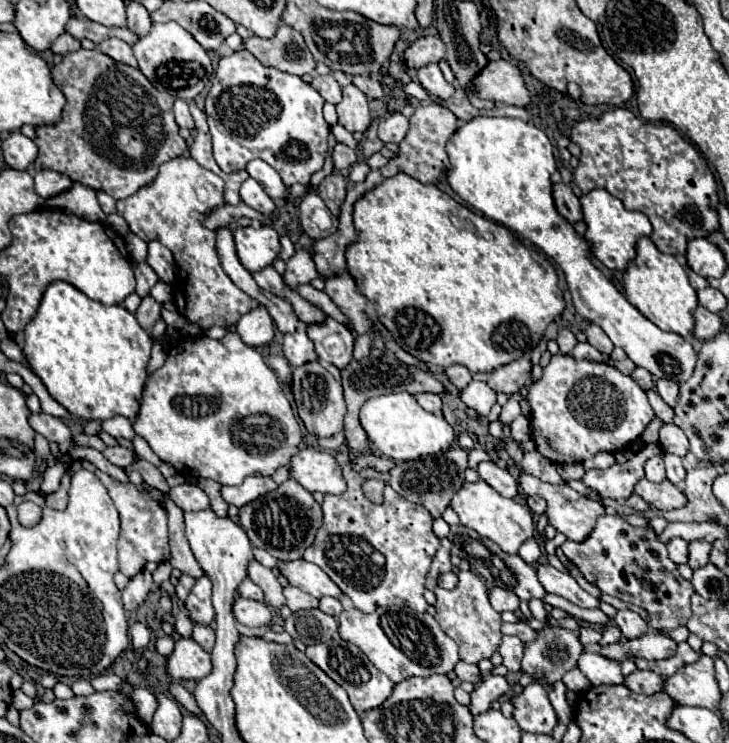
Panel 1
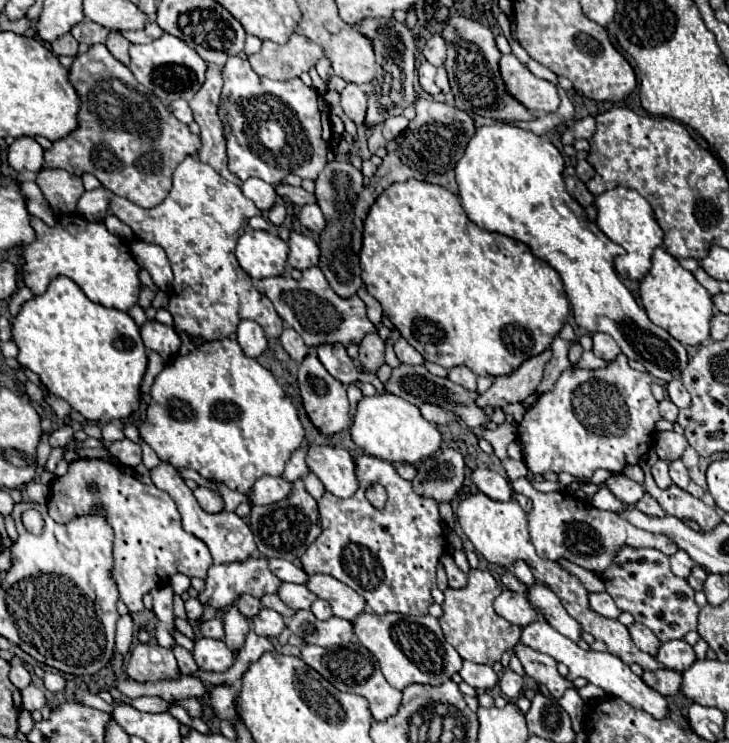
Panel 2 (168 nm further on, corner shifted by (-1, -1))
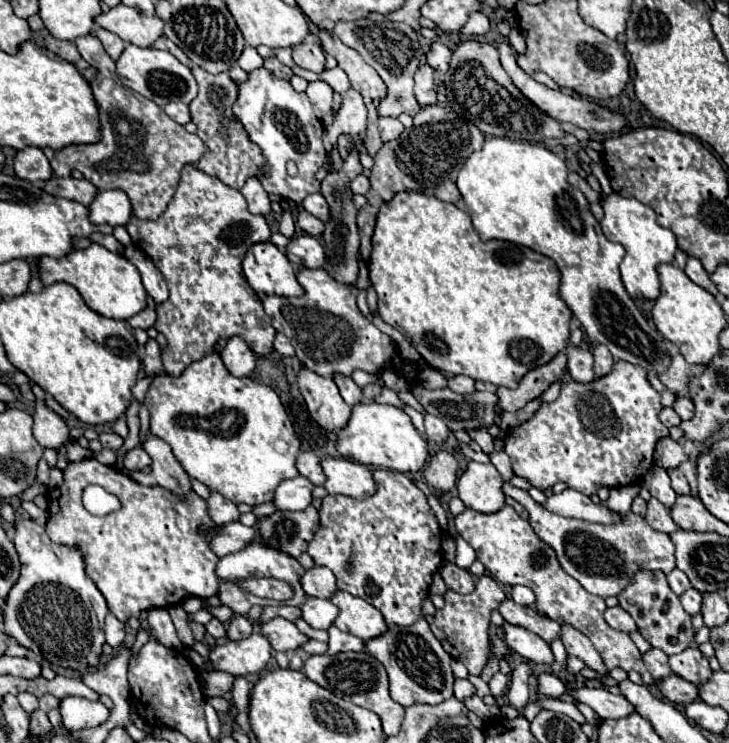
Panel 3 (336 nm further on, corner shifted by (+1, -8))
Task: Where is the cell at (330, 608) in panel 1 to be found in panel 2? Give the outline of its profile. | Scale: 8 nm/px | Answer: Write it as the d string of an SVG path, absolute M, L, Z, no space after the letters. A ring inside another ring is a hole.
M315 600L315 602L313 602L313 606L311 606L311 612L313 612L319 620L327 620L327 618L331 618L331 616L333 616L331 606L329 606L325 600Z

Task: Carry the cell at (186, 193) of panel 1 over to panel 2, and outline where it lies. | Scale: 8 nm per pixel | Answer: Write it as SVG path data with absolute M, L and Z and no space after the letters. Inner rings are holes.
M187 156L173 172L173 188L169 190L167 198L153 208L141 208L137 204L129 202L127 198L111 196L109 210L121 222L125 222L139 240L149 242L149 244L159 244L167 252L167 258L169 258L173 274L175 274L173 296L169 300L167 310L173 316L173 326L177 332L183 330L191 336L201 336L205 340L223 340L231 332L237 330L241 320L249 318L249 320L259 322L269 338L275 338L281 334L283 320L275 312L271 300L253 288L251 278L243 272L243 268L239 266L239 262L235 258L235 244L237 244L239 236L245 232L247 220L251 216L261 216L261 210L243 196L239 186L221 178L209 164L203 164L201 160Z

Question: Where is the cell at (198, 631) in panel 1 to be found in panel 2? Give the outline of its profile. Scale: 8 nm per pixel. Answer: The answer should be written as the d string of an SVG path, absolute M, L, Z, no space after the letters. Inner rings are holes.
M211 618L207 622L201 624L201 634L205 638L213 638L213 640L221 640L223 638L223 624L217 618Z

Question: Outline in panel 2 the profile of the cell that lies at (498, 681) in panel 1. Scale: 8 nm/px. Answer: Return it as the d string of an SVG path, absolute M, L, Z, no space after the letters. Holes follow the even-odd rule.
M507 670L501 678L499 678L499 688L501 692L509 698L509 700L515 700L519 694L521 694L521 688L523 688L523 678L511 670Z

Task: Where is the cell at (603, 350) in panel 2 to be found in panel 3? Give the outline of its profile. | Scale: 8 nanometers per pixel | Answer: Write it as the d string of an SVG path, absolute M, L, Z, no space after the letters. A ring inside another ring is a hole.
M597 345L595 351L593 351L593 357L595 357L595 367L593 369L595 369L597 377L603 377L613 369L613 357L611 357L611 353L605 345Z

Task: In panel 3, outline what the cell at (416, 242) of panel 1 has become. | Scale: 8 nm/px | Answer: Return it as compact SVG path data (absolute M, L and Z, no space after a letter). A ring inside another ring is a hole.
M405 191L405 193L397 193L391 201L381 205L381 211L377 215L375 233L373 233L369 279L371 279L371 283L377 291L377 297L379 297L379 315L381 315L381 319L385 323L389 323L391 327L395 327L397 331L401 331L405 337L409 337L411 345L421 353L421 357L429 365L433 365L441 371L453 373L453 375L467 375L471 379L489 381L497 387L515 389L525 373L529 373L535 367L541 367L541 365L549 363L559 351L563 351L567 347L567 341L569 341L569 323L571 323L573 313L559 295L559 269L557 269L555 261L541 255L541 253L531 251L527 247L509 243L509 241L483 243L479 239L477 231L473 229L473 225L469 221L469 215L465 211L461 211L459 207L455 207L453 203L445 203L437 197L429 197L429 195L415 193L415 191Z

